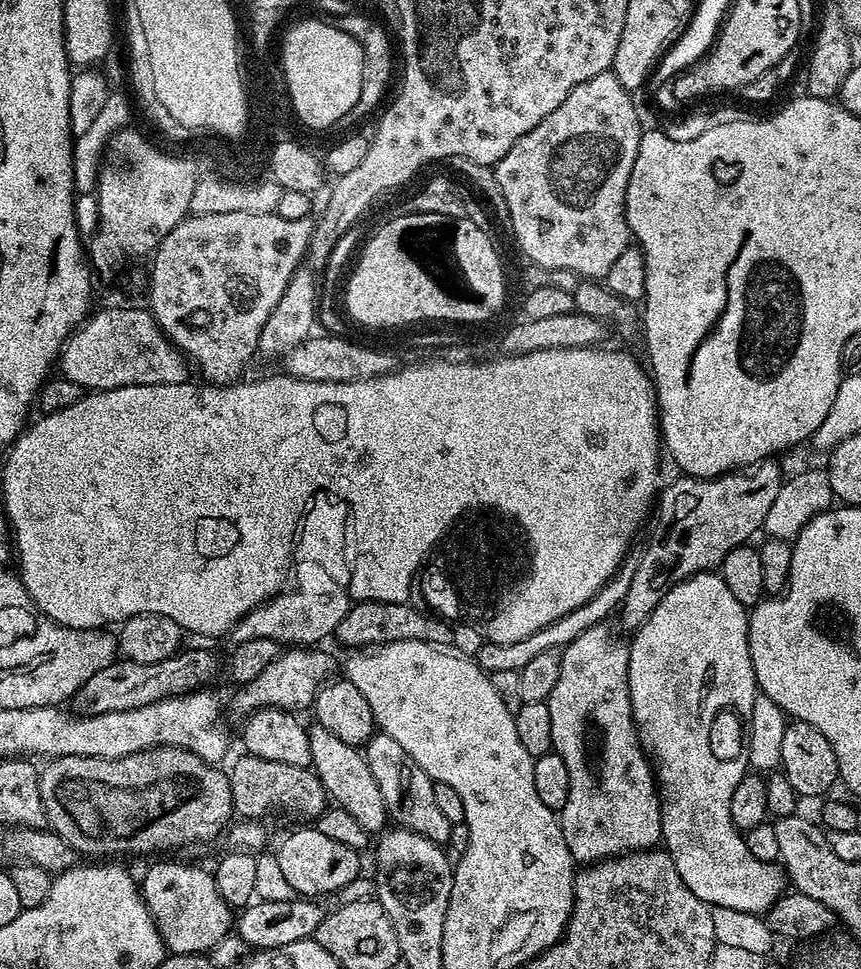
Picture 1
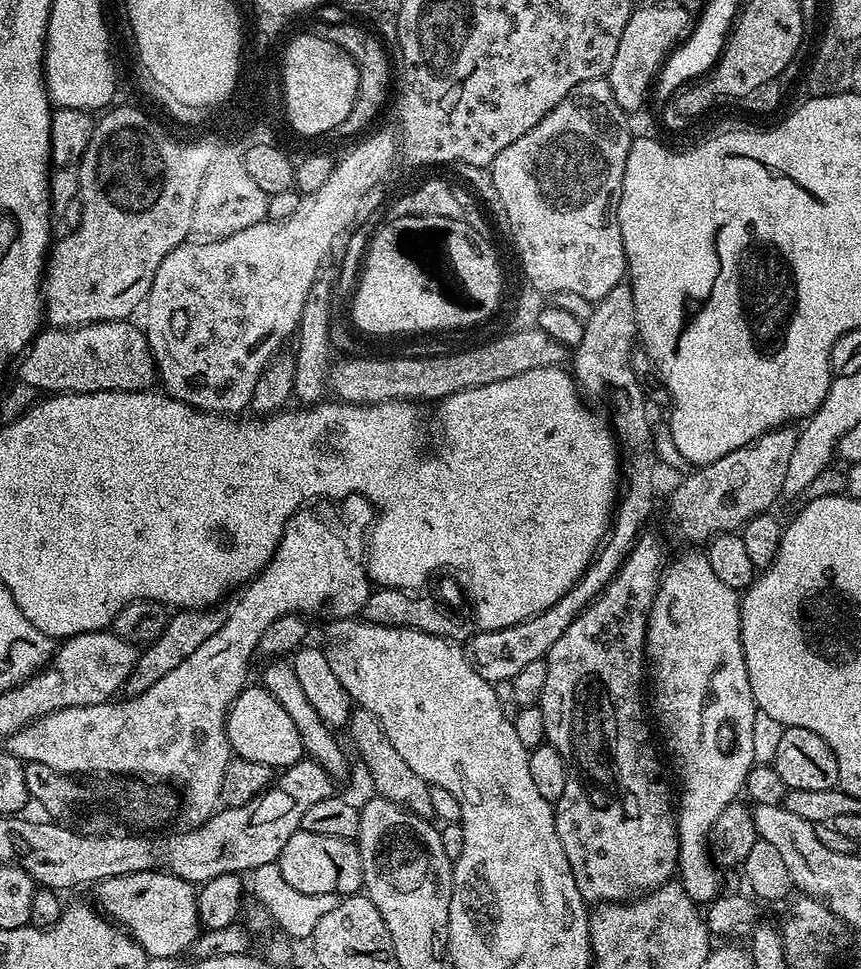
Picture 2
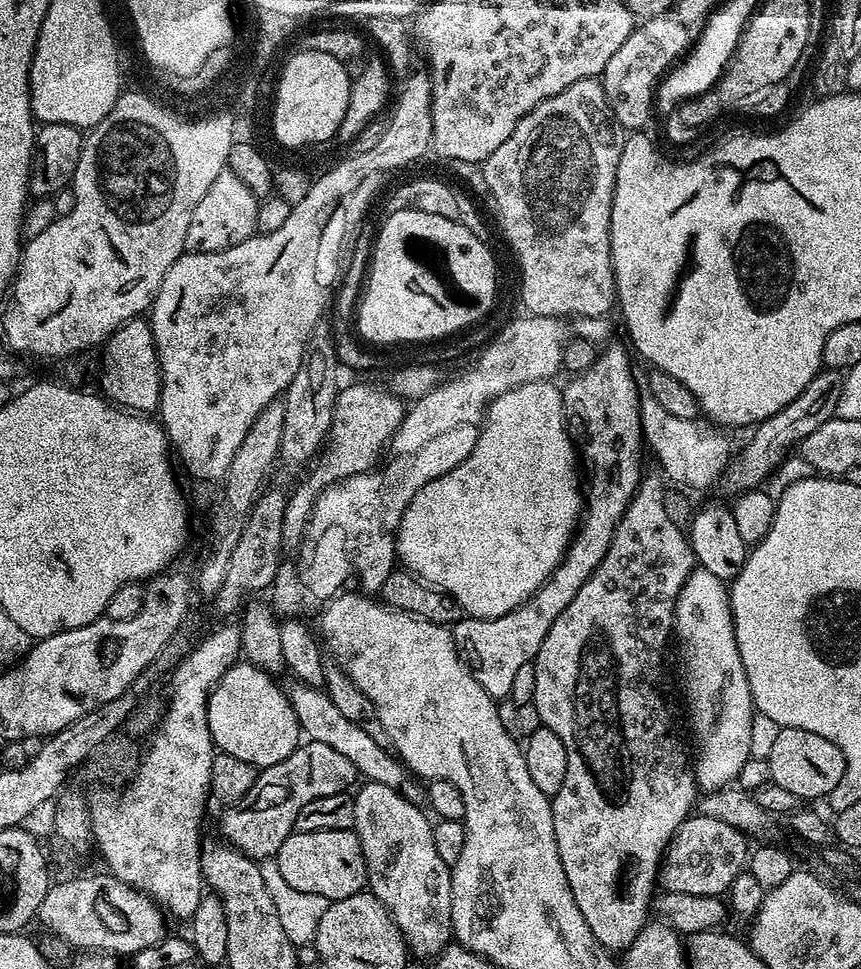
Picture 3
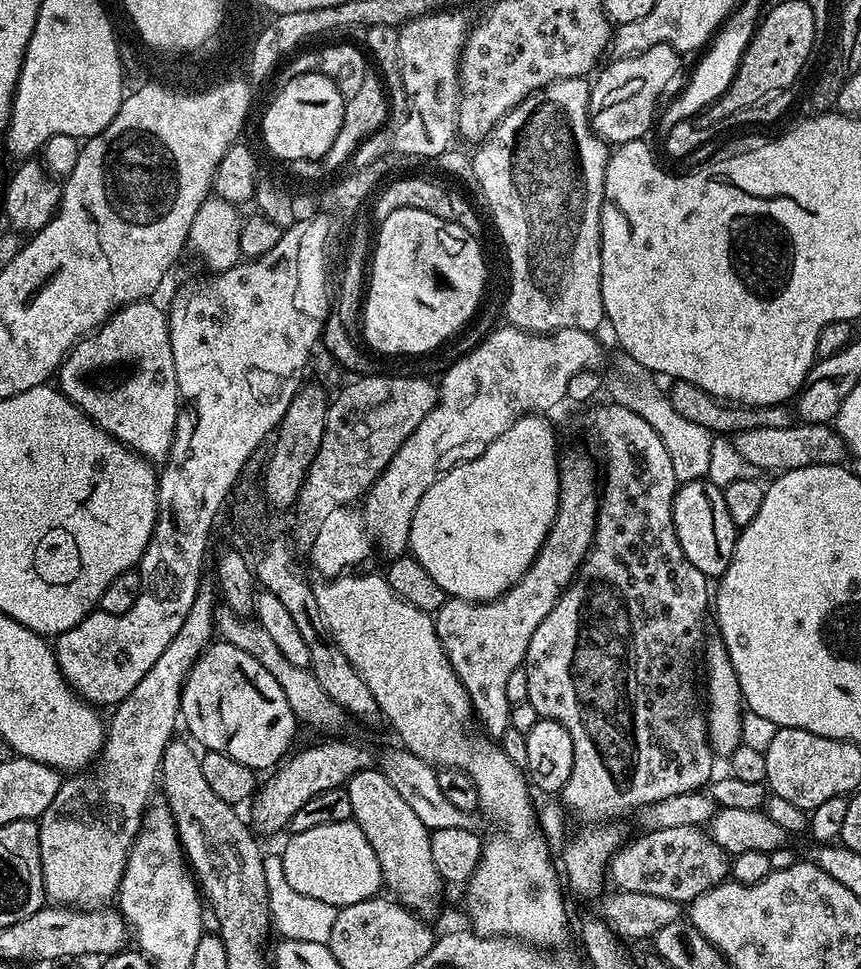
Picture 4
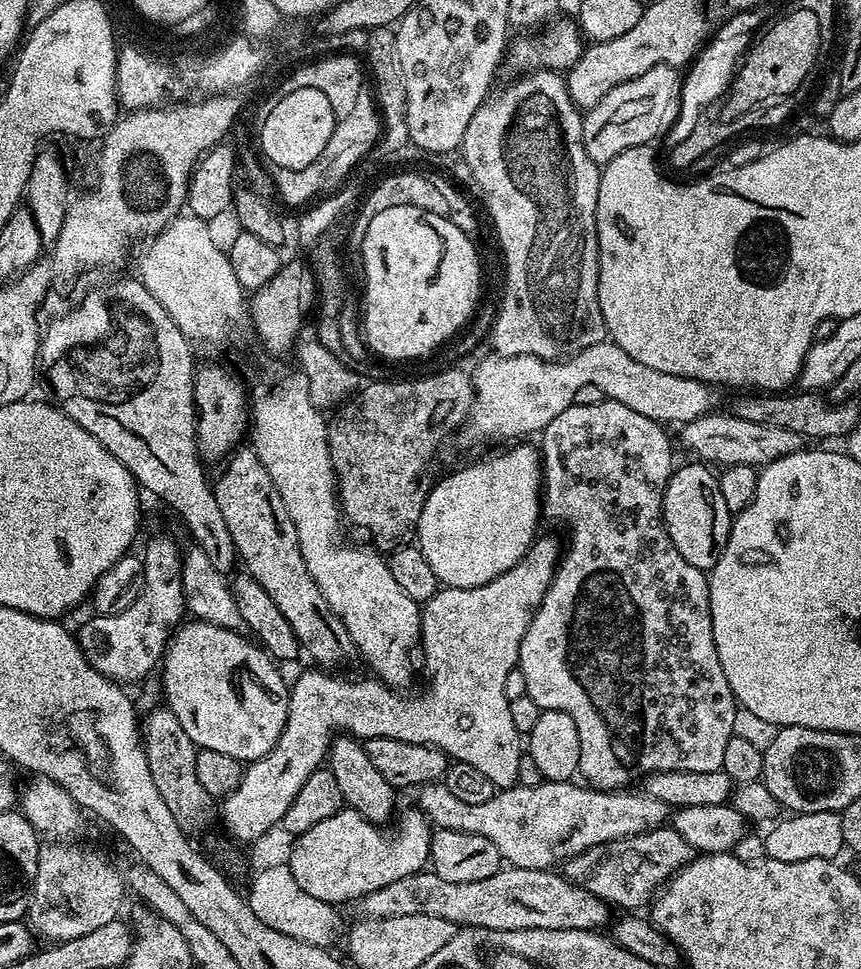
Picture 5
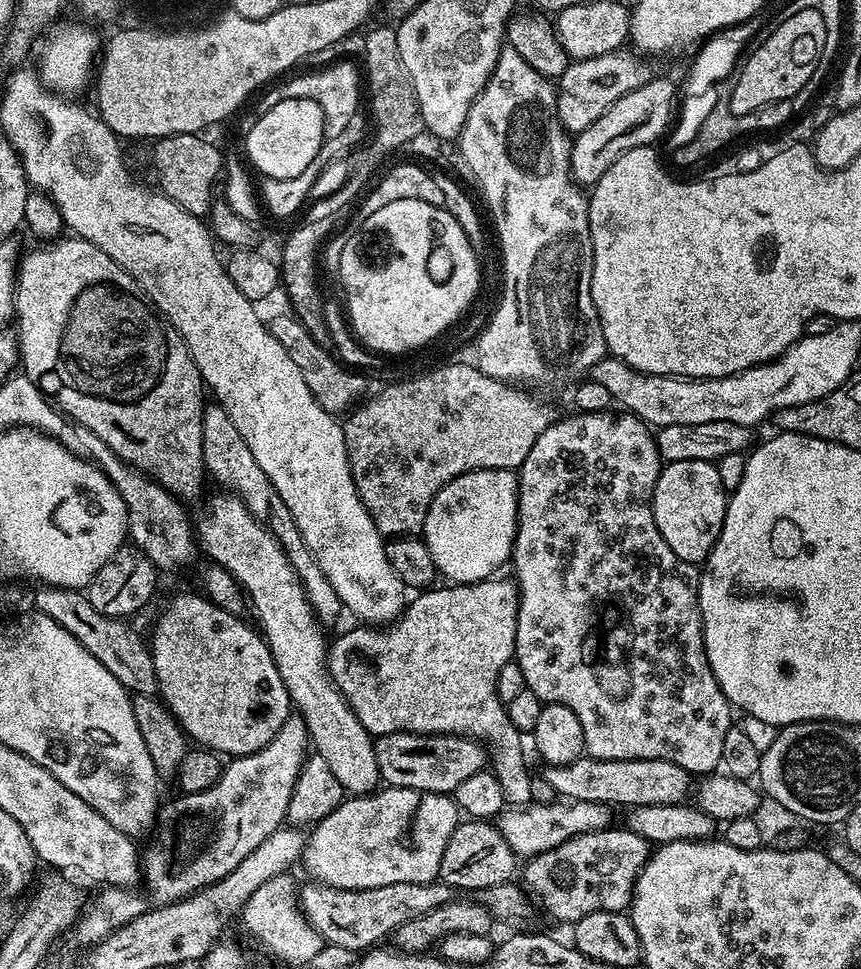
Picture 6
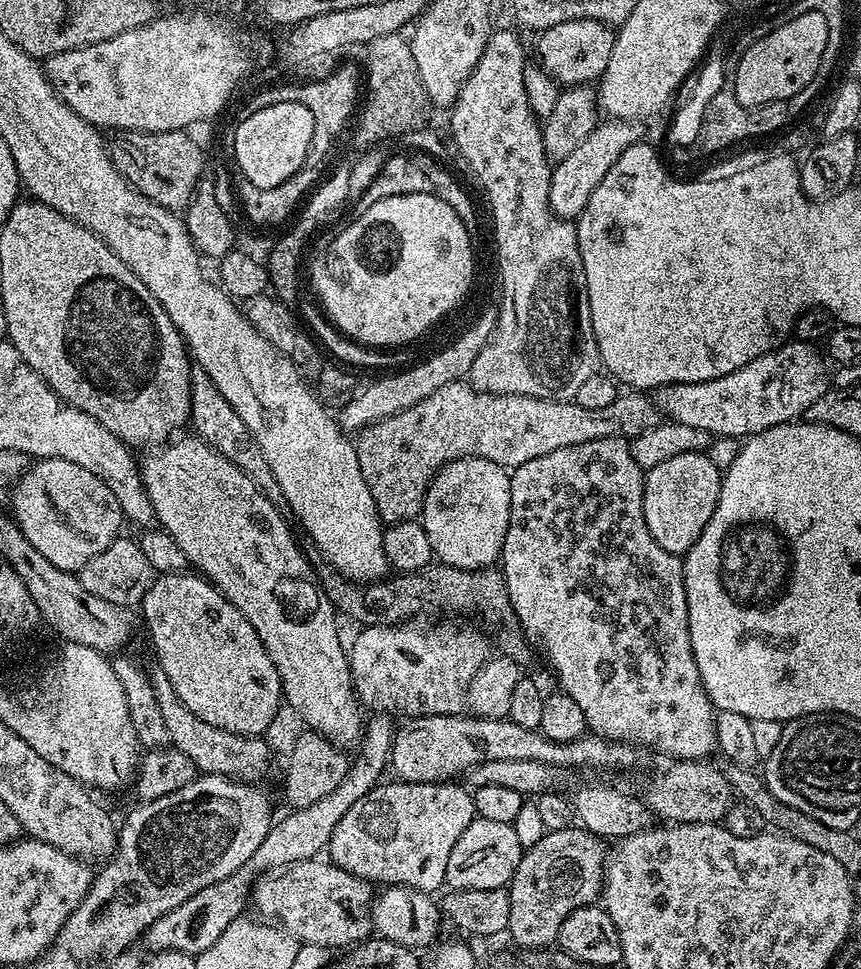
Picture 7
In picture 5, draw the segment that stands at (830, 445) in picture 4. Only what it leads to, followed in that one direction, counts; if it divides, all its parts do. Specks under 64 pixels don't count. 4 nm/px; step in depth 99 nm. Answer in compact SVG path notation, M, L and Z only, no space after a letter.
M713 410L707 412L705 416L699 416L683 425L679 429L680 440L684 443L684 448L688 452L693 452L693 457L699 458L705 465L708 466L727 466L732 464L745 464L746 466L754 467L757 470L764 467L764 465L774 462L778 458L782 458L786 454L794 454L805 447L806 441L804 437L798 434L793 434L790 430L781 430L780 427L775 426L761 426L754 422L746 422L742 418L733 416L727 411Z

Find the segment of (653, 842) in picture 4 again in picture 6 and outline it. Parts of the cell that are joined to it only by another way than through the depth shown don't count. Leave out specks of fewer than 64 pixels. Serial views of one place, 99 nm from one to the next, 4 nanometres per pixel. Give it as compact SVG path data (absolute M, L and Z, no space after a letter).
M609 826L597 832L578 834L554 850L531 857L524 868L523 887L533 901L540 900L552 920L575 925L586 914L624 912L631 905L636 879L650 859L646 838L634 834L626 826Z

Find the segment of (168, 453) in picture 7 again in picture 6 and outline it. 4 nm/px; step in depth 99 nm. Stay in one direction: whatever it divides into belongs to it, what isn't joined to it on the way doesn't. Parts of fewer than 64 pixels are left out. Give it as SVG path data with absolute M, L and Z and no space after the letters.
M231 494L220 495L224 496L214 497L209 502L208 509L201 514L200 521L195 521L194 524L194 531L203 555L205 552L208 555L205 557L211 563L222 565L240 583L247 603L250 605L250 612L252 608L253 614L256 615L255 623L268 643L270 654L278 666L278 674L288 691L291 707L304 718L308 739L315 755L323 758L330 766L334 778L342 782L345 793L352 796L367 796L368 793L377 791L382 781L378 770L374 738L366 730L366 726L358 722L358 714L350 710L346 698L328 674L329 641L324 640L325 629L316 619L316 614L306 598L290 558L284 553L284 547L277 542L274 534L260 521L254 519L252 511L245 506L244 501Z

